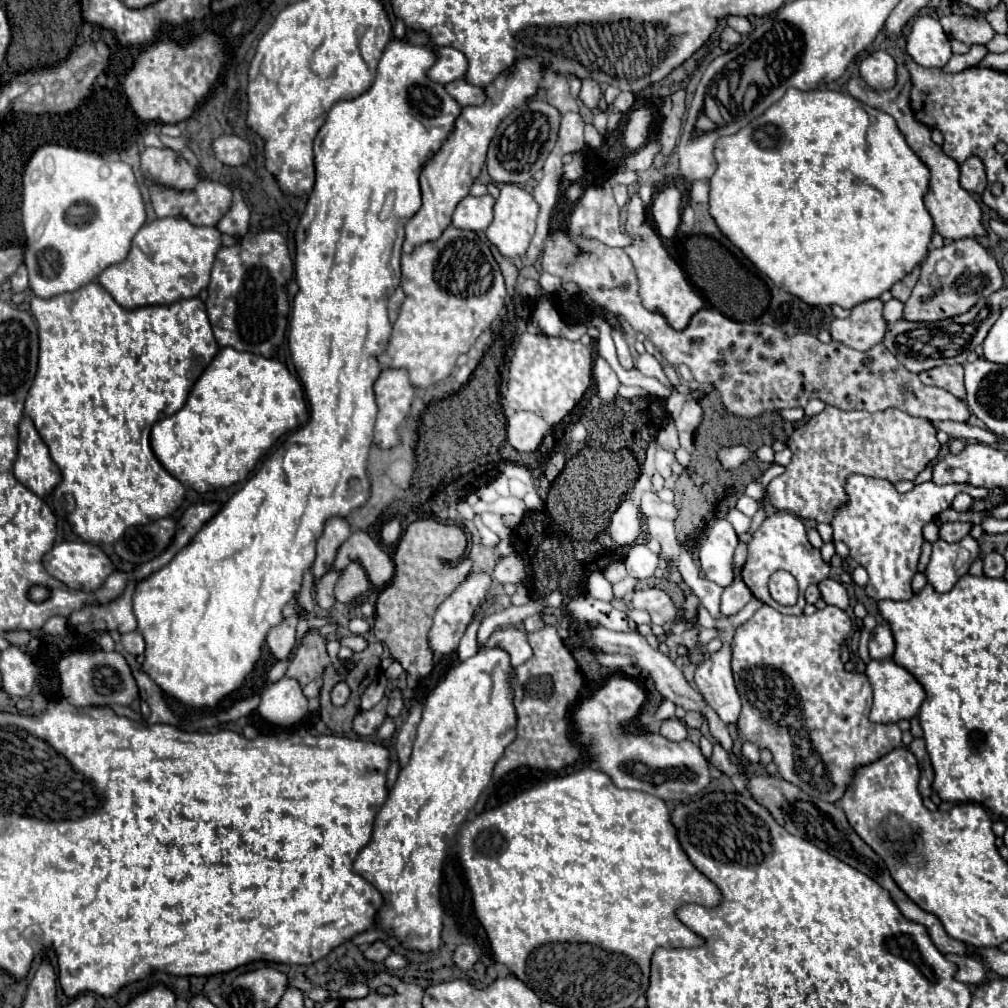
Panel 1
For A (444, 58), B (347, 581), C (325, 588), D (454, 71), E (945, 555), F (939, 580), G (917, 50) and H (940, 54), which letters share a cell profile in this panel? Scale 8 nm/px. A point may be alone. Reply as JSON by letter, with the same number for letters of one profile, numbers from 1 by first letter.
{"A":1,"B":2,"C":3,"D":1,"E":4,"F":4,"G":5,"H":5}

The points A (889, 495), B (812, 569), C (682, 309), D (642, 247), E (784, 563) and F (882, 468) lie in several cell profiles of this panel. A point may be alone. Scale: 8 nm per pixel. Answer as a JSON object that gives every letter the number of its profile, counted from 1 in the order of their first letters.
{"A":1,"B":2,"C":3,"D":3,"E":2,"F":4}

